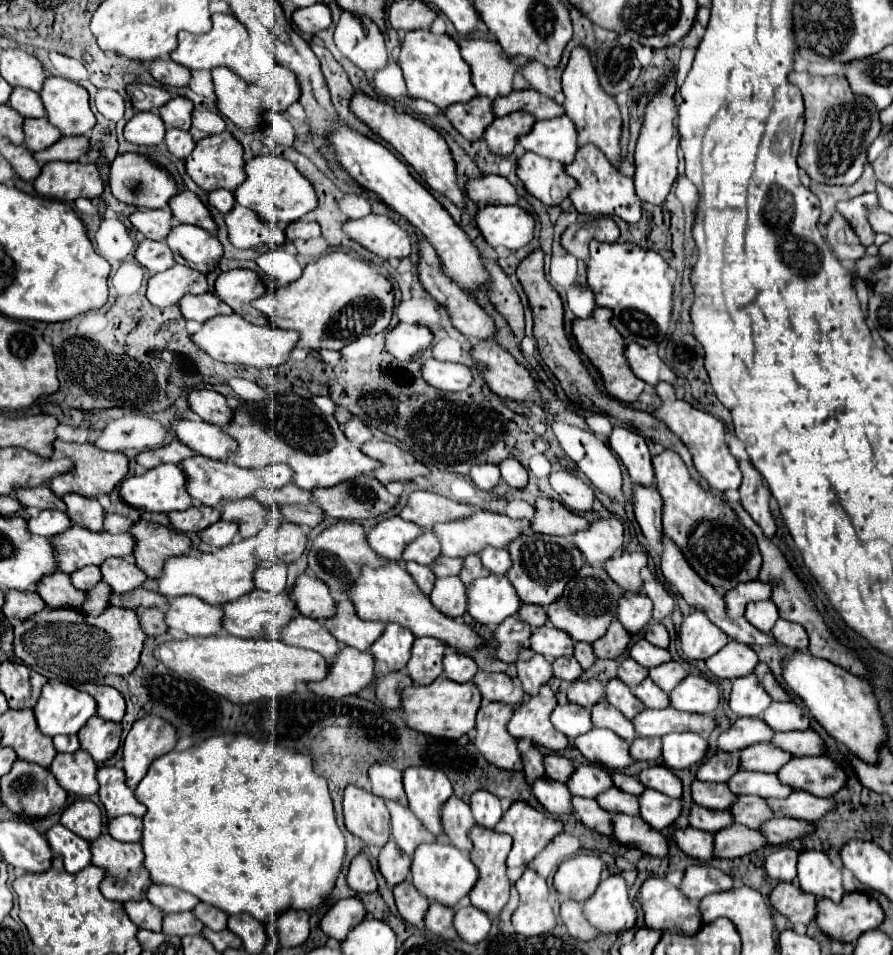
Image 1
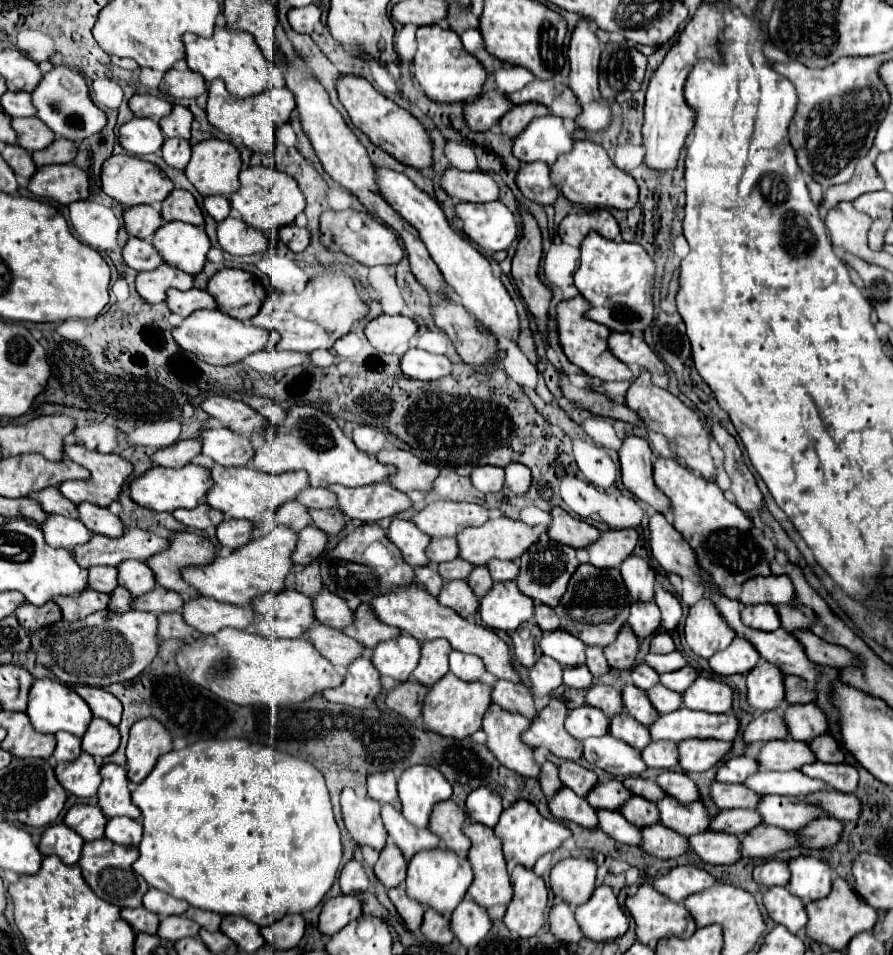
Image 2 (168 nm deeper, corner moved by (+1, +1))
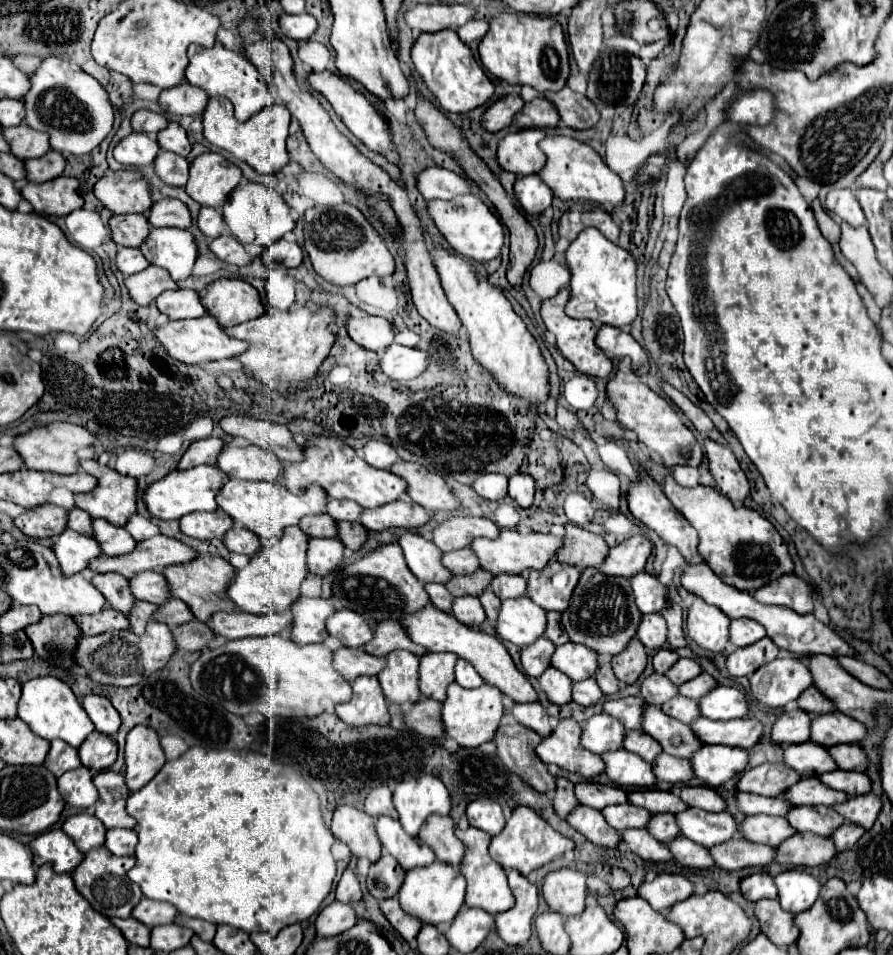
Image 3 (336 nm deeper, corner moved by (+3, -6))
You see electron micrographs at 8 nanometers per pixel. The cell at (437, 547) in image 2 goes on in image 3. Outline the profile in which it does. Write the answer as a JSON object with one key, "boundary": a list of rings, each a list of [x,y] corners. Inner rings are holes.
{"boundary":[[[471,548],[443,554],[443,566],[447,566],[453,574],[473,574],[477,568],[481,568],[479,560]]]}

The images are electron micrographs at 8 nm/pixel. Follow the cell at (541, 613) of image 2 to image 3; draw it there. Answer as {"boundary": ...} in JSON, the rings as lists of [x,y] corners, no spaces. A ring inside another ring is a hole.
{"boundary":[[[549,612],[547,616],[549,616],[549,622],[547,622],[547,632],[545,632],[545,636],[547,636],[549,640],[553,640],[555,646],[567,644],[567,642],[569,642],[569,636],[565,634],[565,630],[563,630],[563,626],[561,626],[561,614],[559,614],[559,612]]]}

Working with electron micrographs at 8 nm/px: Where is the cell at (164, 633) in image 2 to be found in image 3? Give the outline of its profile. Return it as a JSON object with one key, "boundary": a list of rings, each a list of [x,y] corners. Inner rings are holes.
{"boundary":[[[191,620],[183,626],[177,626],[173,630],[173,636],[175,636],[179,650],[197,652],[197,650],[207,648],[207,644],[215,638],[215,632],[207,624],[199,622],[199,620]]]}

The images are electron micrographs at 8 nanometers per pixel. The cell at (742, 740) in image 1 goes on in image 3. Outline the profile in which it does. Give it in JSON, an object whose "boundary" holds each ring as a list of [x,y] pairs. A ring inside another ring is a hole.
{"boundary":[[[797,708],[781,714],[773,726],[773,740],[781,744],[801,744],[811,738],[811,714]]]}

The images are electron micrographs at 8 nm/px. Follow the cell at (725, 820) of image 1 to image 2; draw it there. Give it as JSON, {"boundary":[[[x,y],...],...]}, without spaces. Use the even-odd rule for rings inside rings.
{"boundary":[[[731,809],[731,811],[719,811],[719,815],[713,817],[711,831],[723,831],[739,837],[757,825],[761,823],[759,815],[755,815],[753,809]]]}

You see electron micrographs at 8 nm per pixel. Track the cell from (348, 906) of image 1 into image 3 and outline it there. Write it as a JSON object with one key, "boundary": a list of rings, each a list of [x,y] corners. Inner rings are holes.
{"boundary":[[[331,902],[329,906],[325,906],[319,912],[315,926],[317,926],[319,936],[335,936],[335,934],[341,934],[341,932],[353,928],[355,922],[357,922],[355,910],[349,904]]]}

